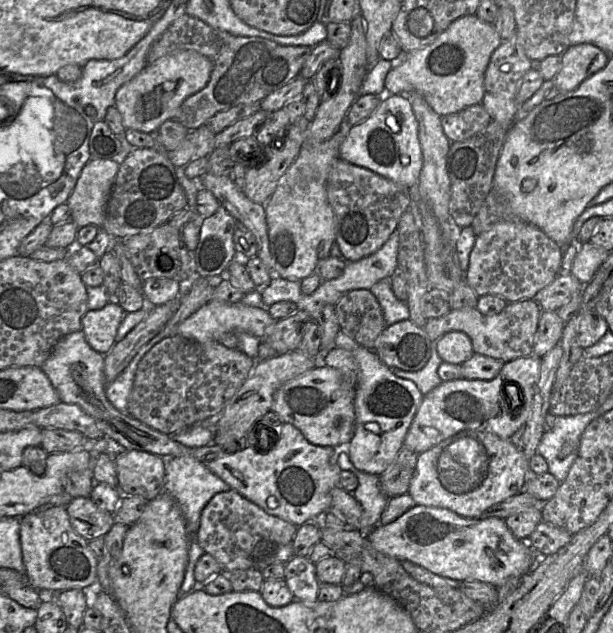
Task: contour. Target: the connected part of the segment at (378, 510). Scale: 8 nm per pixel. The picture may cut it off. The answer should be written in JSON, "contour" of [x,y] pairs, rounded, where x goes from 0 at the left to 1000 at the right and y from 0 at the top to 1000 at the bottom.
{"contour":[[[564,711],[551,717],[550,735],[556,744],[571,744],[584,757],[576,784],[592,807],[586,839],[600,840],[615,829],[631,829],[679,799],[666,780],[635,788],[622,774],[618,754],[581,741]]]}

